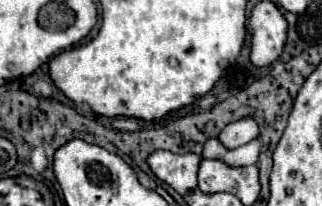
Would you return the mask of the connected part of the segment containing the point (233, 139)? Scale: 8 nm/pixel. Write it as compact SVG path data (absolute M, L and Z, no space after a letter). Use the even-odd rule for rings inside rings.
M244 118L226 125L222 133L218 135L220 143L228 149L236 149L240 145L246 145L248 141L258 138L260 130L254 119Z

